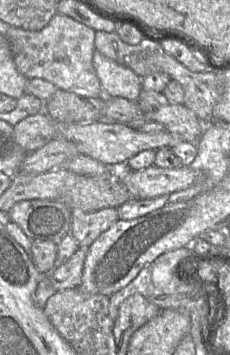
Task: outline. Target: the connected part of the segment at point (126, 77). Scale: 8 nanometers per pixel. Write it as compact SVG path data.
M97 50L93 54L93 66L106 97L138 100L142 92L142 79L135 72Z

